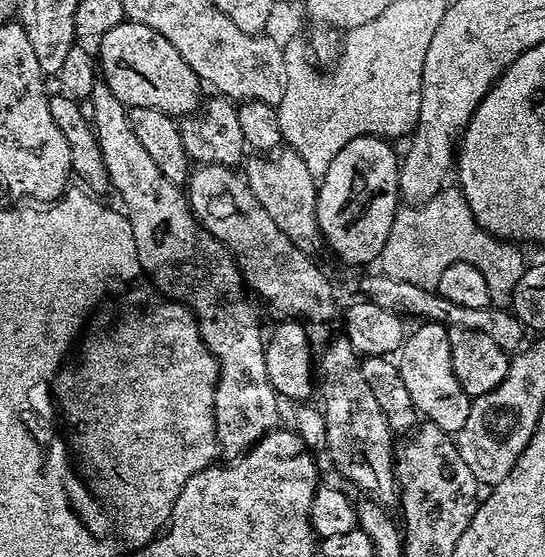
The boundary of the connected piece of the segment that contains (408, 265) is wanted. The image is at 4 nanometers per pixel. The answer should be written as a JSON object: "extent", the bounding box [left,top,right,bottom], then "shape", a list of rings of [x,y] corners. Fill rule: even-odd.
{"extent":[379,190,527,306],"shape":[[[442,190],[425,204],[401,206],[392,217],[389,234],[384,237],[379,257],[384,275],[409,280],[421,288],[436,289],[439,274],[462,260],[475,266],[487,278],[489,299],[494,305],[509,306],[519,278],[525,273],[527,259],[517,248],[501,248],[502,241],[480,228],[471,206],[460,191]]]}

